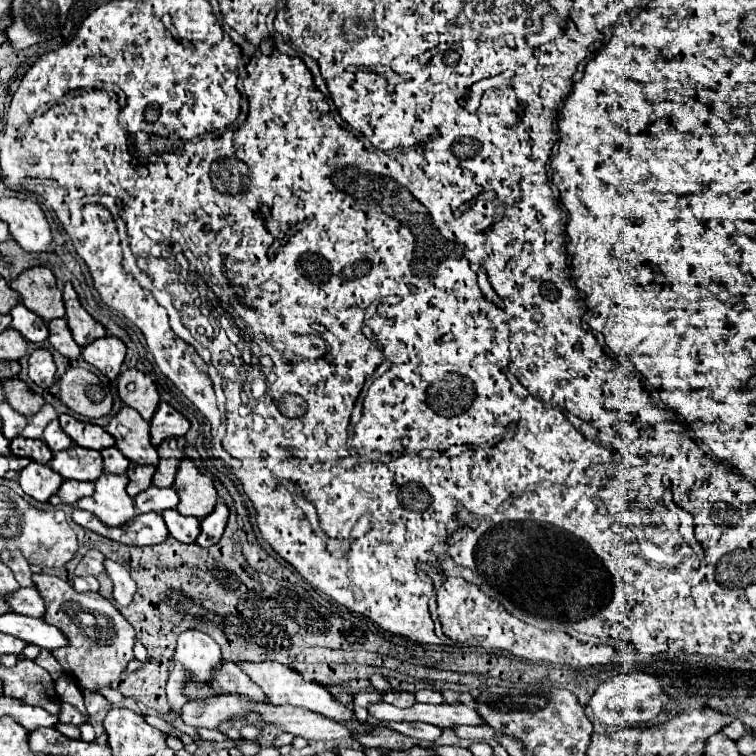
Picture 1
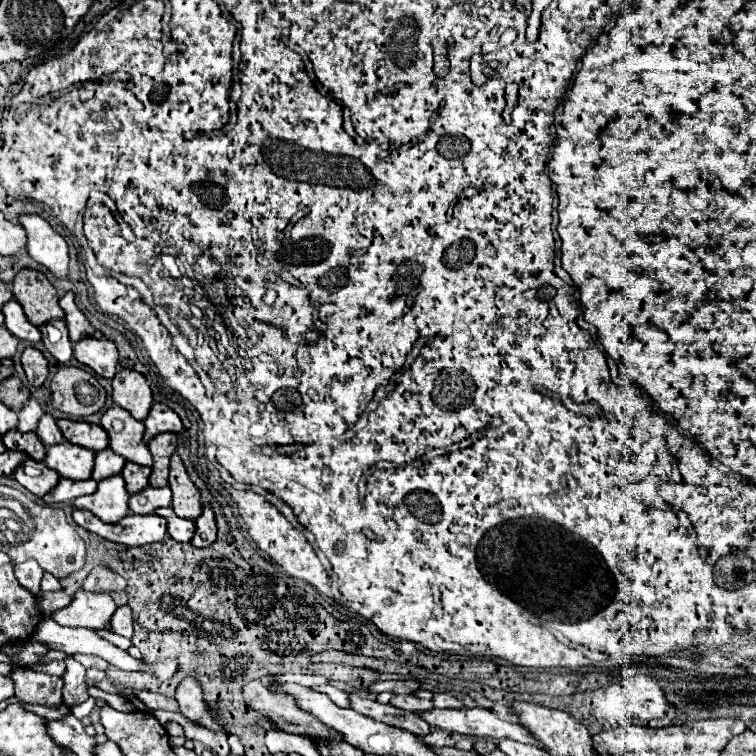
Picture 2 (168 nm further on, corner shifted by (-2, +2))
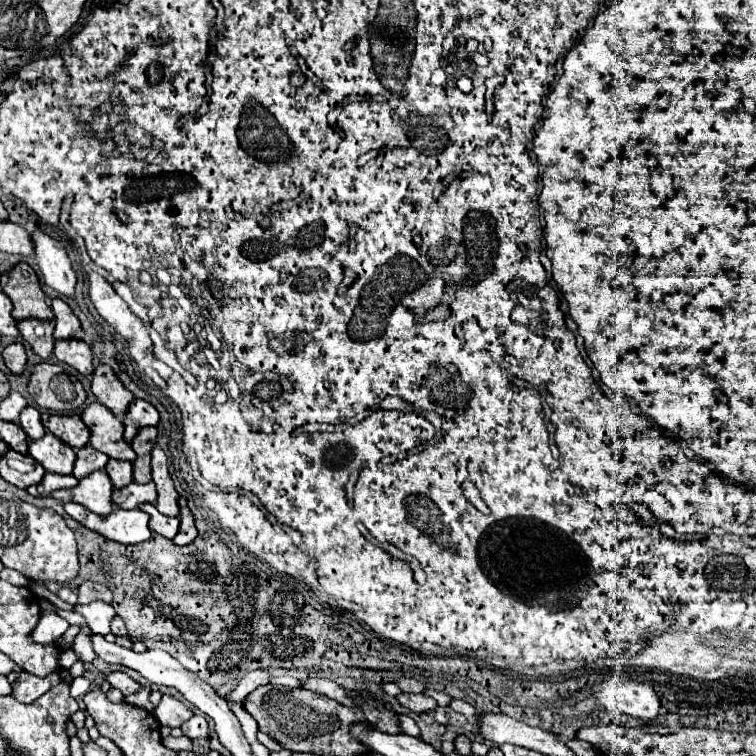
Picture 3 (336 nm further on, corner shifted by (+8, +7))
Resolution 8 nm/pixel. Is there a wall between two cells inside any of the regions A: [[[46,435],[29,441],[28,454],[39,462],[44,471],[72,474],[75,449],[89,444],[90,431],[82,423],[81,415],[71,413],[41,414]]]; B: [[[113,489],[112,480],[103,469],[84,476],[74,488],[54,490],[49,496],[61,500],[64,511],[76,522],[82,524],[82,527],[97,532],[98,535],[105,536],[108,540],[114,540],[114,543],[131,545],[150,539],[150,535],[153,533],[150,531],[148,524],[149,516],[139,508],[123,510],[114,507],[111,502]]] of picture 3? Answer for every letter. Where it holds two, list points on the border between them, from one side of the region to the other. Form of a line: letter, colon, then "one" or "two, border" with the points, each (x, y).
A: two, border (46, 431), (49, 431), (74, 449)
B: two, border (63, 503), (75, 501), (100, 515), (106, 515), (114, 507)

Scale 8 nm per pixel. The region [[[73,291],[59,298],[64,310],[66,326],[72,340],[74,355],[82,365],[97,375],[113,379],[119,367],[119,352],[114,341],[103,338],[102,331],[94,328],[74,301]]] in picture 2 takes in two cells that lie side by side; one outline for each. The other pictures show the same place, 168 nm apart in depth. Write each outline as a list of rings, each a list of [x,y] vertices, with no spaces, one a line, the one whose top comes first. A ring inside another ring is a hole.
[[[67,291],[64,296],[59,298],[60,307],[64,310],[66,326],[68,327],[68,332],[72,344],[78,343],[81,339],[86,337],[94,337],[95,339],[102,339],[102,331],[94,328],[88,319],[84,316],[84,313],[79,307],[77,307],[74,301],[73,291]]]
[[[86,337],[73,344],[74,355],[82,365],[93,369],[97,375],[113,379],[119,367],[119,352],[111,339]]]

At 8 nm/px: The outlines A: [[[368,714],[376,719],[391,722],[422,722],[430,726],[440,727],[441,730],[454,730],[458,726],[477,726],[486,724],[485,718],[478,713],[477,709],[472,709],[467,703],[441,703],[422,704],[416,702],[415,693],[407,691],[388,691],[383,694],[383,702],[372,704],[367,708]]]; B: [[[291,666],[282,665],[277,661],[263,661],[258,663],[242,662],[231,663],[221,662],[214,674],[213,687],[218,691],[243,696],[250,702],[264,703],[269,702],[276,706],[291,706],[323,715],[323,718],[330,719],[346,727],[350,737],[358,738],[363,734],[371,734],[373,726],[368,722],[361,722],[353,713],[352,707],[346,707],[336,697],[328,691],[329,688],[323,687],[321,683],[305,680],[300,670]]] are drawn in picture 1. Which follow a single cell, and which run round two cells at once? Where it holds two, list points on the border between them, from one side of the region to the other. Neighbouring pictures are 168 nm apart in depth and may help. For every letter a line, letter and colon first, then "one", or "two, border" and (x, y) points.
A: two, border (383, 702), (399, 707), (411, 706), (416, 703)
B: two, border (239, 664), (241, 669), (261, 689), (268, 700)

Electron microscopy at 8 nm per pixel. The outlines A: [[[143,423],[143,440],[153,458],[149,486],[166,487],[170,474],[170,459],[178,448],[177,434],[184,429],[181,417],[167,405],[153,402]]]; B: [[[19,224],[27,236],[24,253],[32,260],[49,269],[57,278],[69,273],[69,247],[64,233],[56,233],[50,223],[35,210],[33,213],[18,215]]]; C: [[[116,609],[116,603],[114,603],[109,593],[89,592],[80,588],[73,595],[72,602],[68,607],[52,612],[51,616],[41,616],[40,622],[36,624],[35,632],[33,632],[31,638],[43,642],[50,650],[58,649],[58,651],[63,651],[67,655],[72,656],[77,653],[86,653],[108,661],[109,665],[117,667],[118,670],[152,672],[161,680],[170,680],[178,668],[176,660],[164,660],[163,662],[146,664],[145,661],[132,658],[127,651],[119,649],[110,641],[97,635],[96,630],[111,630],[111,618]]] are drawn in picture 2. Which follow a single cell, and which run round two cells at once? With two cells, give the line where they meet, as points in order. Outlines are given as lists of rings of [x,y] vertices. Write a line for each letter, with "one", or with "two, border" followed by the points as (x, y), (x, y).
A: two, border (176, 434), (170, 431), (160, 432), (147, 444)
B: one
C: two, border (51, 615), (54, 620), (62, 625), (91, 628), (95, 631)

